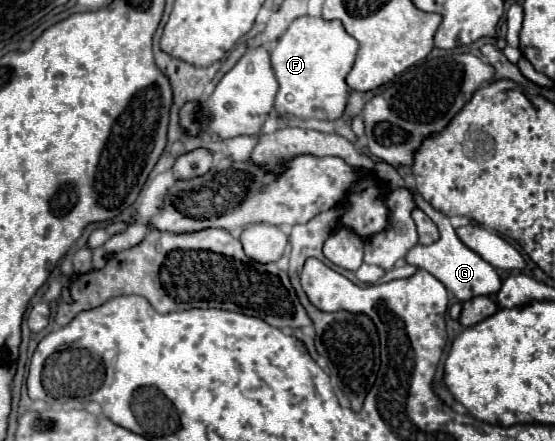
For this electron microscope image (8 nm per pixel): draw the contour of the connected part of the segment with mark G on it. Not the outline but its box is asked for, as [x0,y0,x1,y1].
[405,193,503,301]

